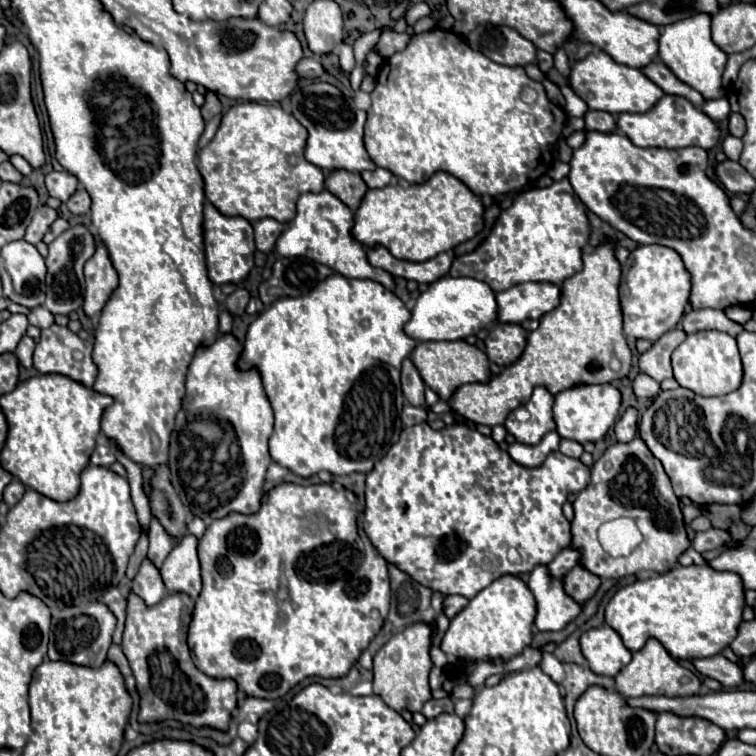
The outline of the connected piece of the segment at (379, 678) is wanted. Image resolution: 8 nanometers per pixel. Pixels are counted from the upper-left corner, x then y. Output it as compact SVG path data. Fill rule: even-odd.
M428 622L412 624L404 628L402 632L394 634L376 654L374 658L374 694L378 694L390 708L396 712L400 710L410 710L410 712L420 712L422 704L428 702L430 696L430 686L428 686L428 674L432 668L430 660L430 636L432 636L432 626Z

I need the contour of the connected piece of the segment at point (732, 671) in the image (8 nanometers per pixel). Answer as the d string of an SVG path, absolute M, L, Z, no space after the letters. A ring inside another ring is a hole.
M716 654L712 658L694 660L694 666L700 674L718 680L726 688L738 688L738 686L744 684L742 668L738 668L738 664L726 660L722 654Z

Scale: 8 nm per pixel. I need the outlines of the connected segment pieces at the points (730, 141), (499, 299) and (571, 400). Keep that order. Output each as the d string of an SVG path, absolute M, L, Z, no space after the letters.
M728 134L728 136L722 138L722 150L724 150L726 158L738 160L740 154L742 154L742 140L736 138L736 136L732 136L732 134Z
M548 282L516 284L504 292L496 292L496 322L520 324L522 320L538 320L542 314L556 308L560 288Z
M608 384L608 386L576 386L572 390L564 390L564 392L556 394L552 412L554 412L556 432L560 434L560 438L576 440L580 444L596 442L616 422L616 416L620 412L620 392L612 384Z

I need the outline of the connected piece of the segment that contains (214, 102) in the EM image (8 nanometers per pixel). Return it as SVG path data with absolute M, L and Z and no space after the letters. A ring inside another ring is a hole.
M206 92L204 98L206 100L202 104L202 116L204 116L204 120L210 120L212 116L216 116L222 110L222 104L220 104L220 100L218 100L218 96L214 92Z

